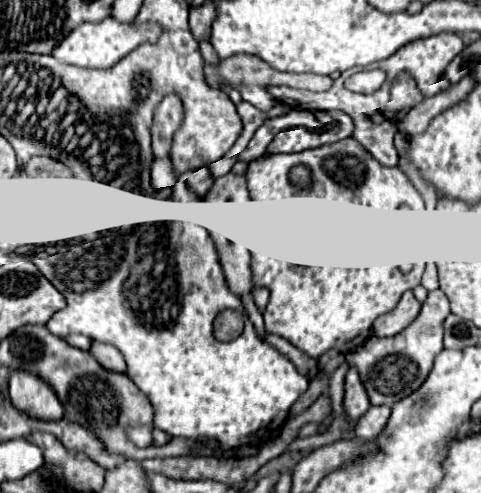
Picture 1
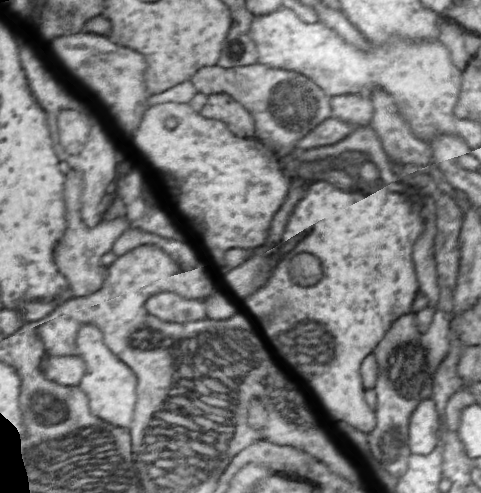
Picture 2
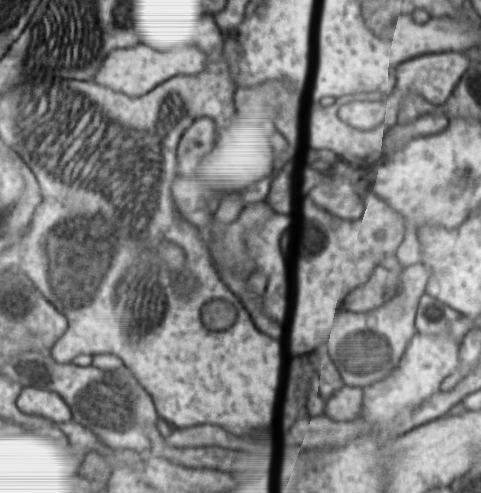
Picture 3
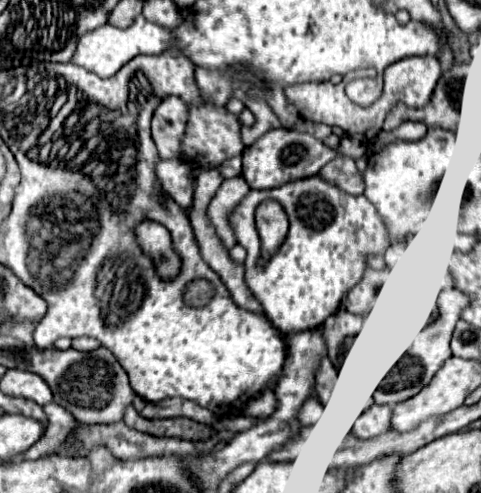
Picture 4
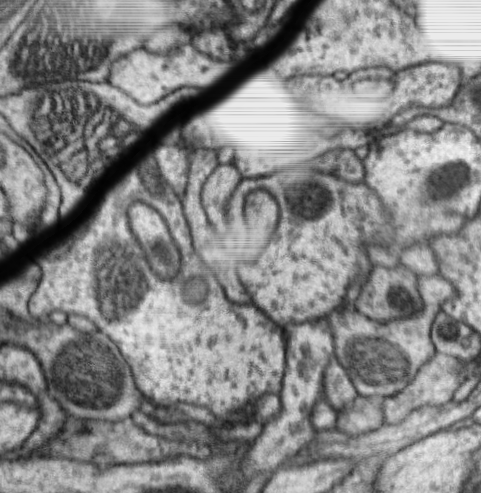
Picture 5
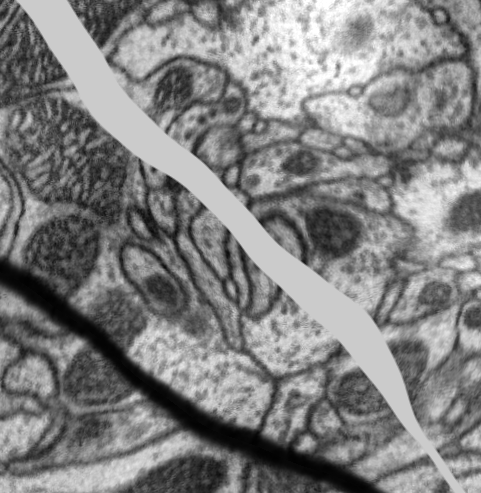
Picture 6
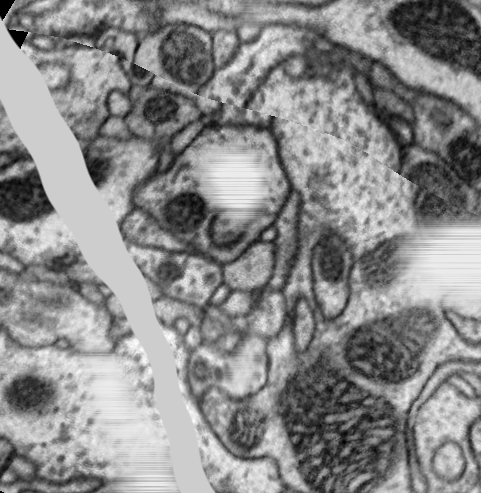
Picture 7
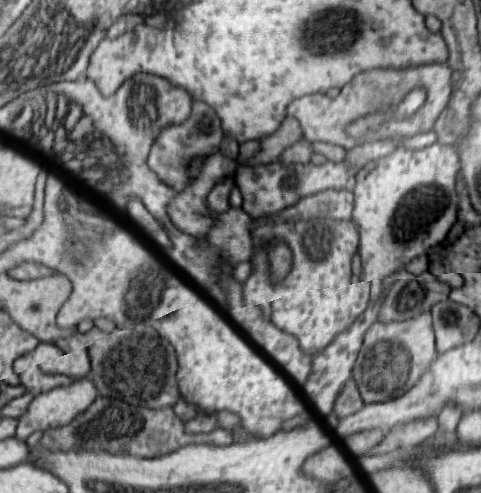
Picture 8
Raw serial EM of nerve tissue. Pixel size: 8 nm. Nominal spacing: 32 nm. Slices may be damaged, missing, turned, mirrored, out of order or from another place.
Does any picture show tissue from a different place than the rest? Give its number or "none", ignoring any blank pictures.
none

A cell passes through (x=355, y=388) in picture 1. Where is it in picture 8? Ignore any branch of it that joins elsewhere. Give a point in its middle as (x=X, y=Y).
(x=349, y=402)

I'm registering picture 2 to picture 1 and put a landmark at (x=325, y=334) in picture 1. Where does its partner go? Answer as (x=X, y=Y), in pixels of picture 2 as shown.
(x=263, y=180)

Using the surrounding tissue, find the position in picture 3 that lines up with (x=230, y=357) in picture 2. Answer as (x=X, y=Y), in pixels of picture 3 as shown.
(x=129, y=191)

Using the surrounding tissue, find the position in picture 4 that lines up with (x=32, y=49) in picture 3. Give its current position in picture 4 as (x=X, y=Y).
(x=11, y=31)

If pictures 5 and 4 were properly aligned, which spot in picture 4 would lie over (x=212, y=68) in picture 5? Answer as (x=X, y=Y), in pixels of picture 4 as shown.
(x=159, y=32)

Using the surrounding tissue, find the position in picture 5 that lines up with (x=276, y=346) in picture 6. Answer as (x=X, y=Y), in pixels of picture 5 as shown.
(x=277, y=286)

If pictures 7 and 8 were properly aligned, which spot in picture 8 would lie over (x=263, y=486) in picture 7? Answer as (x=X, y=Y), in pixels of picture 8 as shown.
(x=102, y=65)

